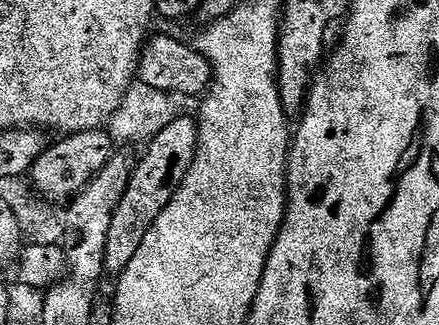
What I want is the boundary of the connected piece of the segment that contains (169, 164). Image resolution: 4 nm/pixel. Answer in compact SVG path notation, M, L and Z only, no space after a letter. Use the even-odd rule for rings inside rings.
M187 114L180 115L148 142L144 149L146 152L140 162L134 165L124 196L105 229L104 273L118 274L125 270L125 266L129 266L129 262L133 262L137 246L141 246L151 224L161 214L163 207L171 201L176 186L191 168L197 144L198 123L194 117Z

